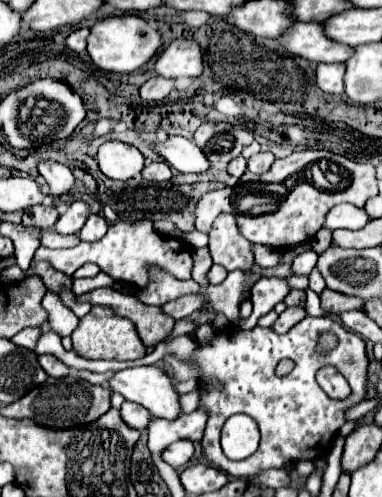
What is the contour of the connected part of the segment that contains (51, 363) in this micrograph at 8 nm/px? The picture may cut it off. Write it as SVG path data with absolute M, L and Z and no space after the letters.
M39 355L39 363L49 377L65 377L71 373L71 369L65 363L61 363L55 355Z

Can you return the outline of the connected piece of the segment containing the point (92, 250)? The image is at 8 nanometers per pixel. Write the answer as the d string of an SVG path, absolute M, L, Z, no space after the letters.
M149 219L135 221L135 223L115 221L109 227L107 235L97 243L79 243L77 247L71 247L71 249L39 247L33 255L33 263L39 263L39 261L47 261L49 265L53 265L57 271L65 275L73 275L85 263L95 263L101 267L103 273L111 275L115 281L133 283L139 289L145 289L149 285L151 267L157 267L173 275L175 279L191 279L191 269L193 269L193 259L191 259L191 251L187 243L181 239L173 239L173 237L157 233Z

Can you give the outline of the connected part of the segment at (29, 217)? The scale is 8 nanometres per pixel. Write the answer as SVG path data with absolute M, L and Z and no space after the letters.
M35 205L29 207L23 215L23 225L33 225L41 229L51 229L59 219L59 213L53 205Z

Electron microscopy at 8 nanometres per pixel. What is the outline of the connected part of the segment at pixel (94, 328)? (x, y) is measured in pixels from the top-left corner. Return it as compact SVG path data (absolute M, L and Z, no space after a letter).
M93 305L91 311L79 321L77 329L71 333L73 351L85 359L117 359L117 361L135 361L145 357L145 345L141 343L135 325L125 319L117 317L111 307Z

